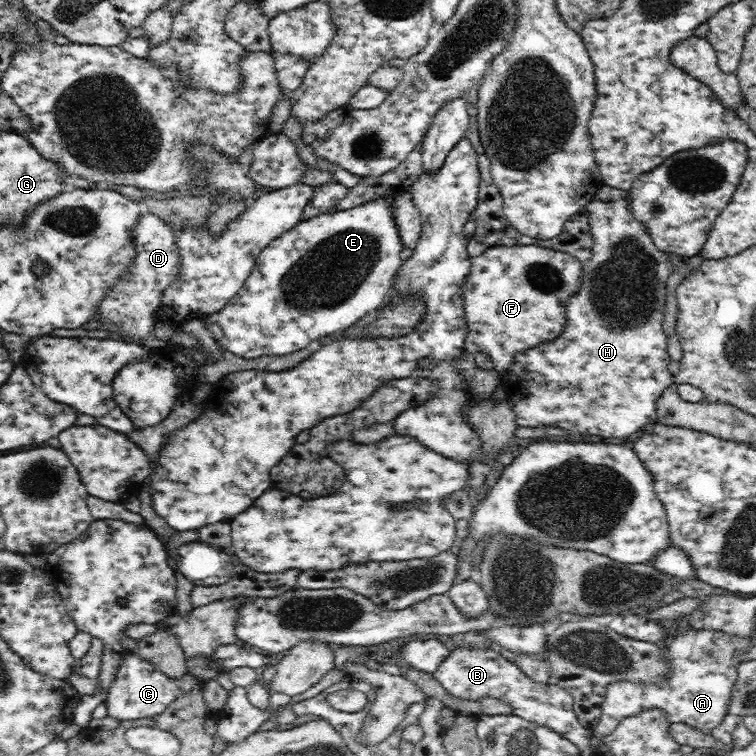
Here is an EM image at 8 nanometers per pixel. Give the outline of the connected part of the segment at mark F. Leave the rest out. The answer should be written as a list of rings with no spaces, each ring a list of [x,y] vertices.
[[[537,244],[489,246],[482,254],[472,258],[468,280],[464,280],[464,286],[462,286],[462,297],[464,297],[464,314],[466,315],[468,325],[468,332],[465,338],[464,346],[465,350],[474,354],[477,352],[487,354],[493,362],[494,370],[499,374],[502,374],[502,372],[508,371],[510,368],[512,368],[511,364],[514,360],[513,356],[517,352],[537,347],[540,343],[554,340],[556,337],[559,337],[561,332],[564,330],[564,325],[566,322],[566,303],[568,302],[568,299],[575,294],[577,288],[579,287],[581,266],[582,263],[575,256]]]

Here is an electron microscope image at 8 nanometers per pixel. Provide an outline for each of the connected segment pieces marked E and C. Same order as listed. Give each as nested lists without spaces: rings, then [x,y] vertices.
[[[394,197],[378,198],[378,200],[371,200],[366,204],[360,204],[360,206],[349,208],[348,210],[320,213],[316,217],[301,220],[294,228],[287,230],[284,234],[272,240],[257,256],[255,267],[245,280],[244,286],[239,288],[236,296],[231,298],[230,302],[220,312],[208,316],[205,327],[210,330],[215,342],[223,350],[245,359],[258,358],[260,356],[286,356],[306,348],[312,341],[324,339],[331,334],[346,330],[348,327],[360,322],[360,320],[372,315],[378,308],[381,308],[386,298],[390,295],[396,272],[403,262],[401,250],[404,246],[400,242],[399,232],[393,217],[393,208],[391,207],[391,200]]]
[[[129,652],[125,654],[105,698],[108,716],[118,721],[152,718],[162,714],[178,695],[200,685],[204,686],[204,681],[197,676],[188,673],[180,678],[171,678],[160,672],[160,669],[154,667],[154,664],[141,658],[138,652]]]

